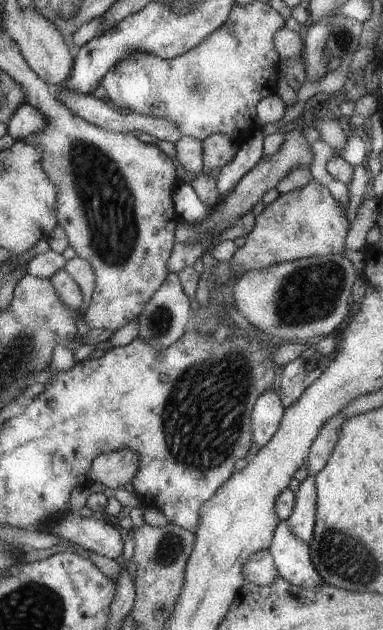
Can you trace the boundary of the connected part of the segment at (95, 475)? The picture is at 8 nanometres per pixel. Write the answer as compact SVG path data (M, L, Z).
M127 448L97 454L89 468L88 484L97 482L112 490L129 487L137 466L137 454Z

